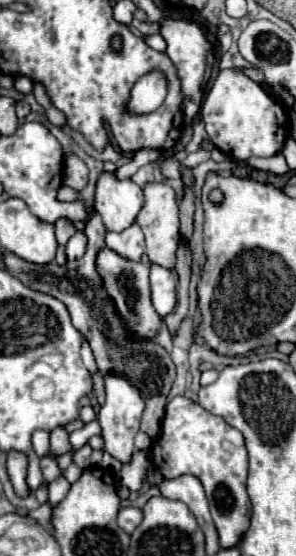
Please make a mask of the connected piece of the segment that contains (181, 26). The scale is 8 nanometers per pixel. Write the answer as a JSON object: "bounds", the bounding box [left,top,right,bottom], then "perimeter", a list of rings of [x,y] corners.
{"bounds":[159,18,215,126],"perimeter":[[[163,18],[159,26],[159,34],[167,42],[165,54],[171,58],[173,66],[177,68],[177,76],[181,80],[181,92],[183,92],[183,122],[185,126],[191,126],[193,118],[199,114],[199,106],[203,100],[203,84],[205,84],[205,66],[207,56],[215,52],[215,44],[207,38],[205,30],[195,24],[193,20],[175,20],[175,18]]]}

